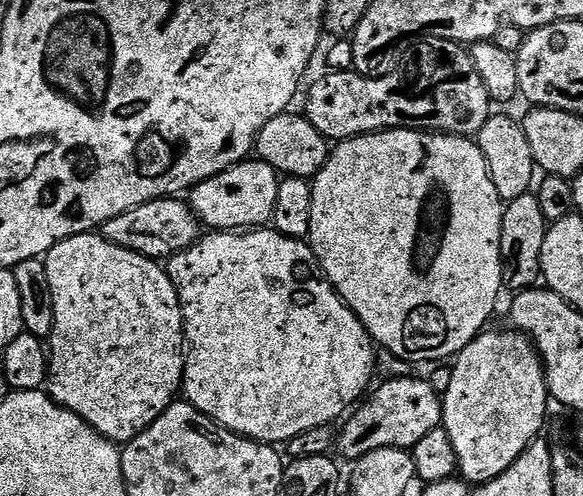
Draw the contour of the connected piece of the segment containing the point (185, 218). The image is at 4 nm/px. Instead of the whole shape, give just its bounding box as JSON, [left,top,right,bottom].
[102,197,202,260]

